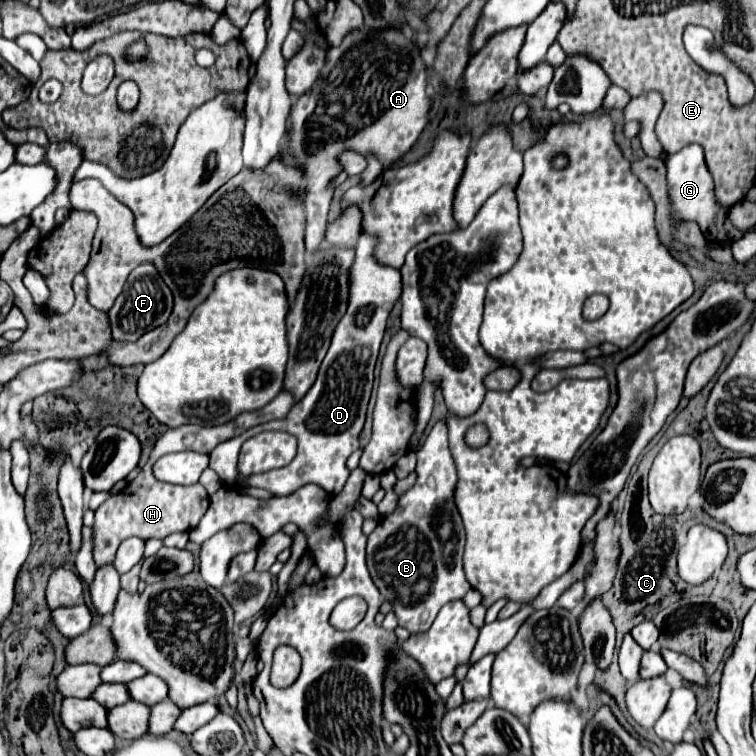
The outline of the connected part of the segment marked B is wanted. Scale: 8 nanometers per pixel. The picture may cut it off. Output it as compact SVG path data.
M443 419L433 425L423 447L417 451L415 485L399 497L397 509L389 517L383 517L367 539L371 579L381 595L389 595L399 625L409 633L425 633L445 603L463 599L471 589L461 563L465 531L453 505L457 475L447 447L447 433L449 429Z

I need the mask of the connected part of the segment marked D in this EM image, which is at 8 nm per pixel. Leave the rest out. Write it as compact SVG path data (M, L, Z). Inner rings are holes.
M369 233L359 235L355 263L351 267L349 307L333 333L331 347L307 395L295 404L285 419L267 421L249 431L243 431L241 435L227 439L225 443L219 443L209 453L209 467L217 471L223 485L235 485L241 473L243 477L253 475L247 479L247 485L261 487L271 493L289 495L291 489L297 489L305 483L317 483L327 493L341 493L349 477L349 469L345 461L353 451L360 448L359 435L365 423L365 411L367 411L367 403L369 403L369 395L373 387L373 369L375 369L379 345L385 333L385 323L395 301L401 297L401 291L403 291L401 273L389 265L381 265L373 257L375 245L377 245L375 235L369 235ZM238 456L239 471L237 469ZM263 471L269 471L269 473L263 473ZM255 473L261 473L261 475L255 475Z

